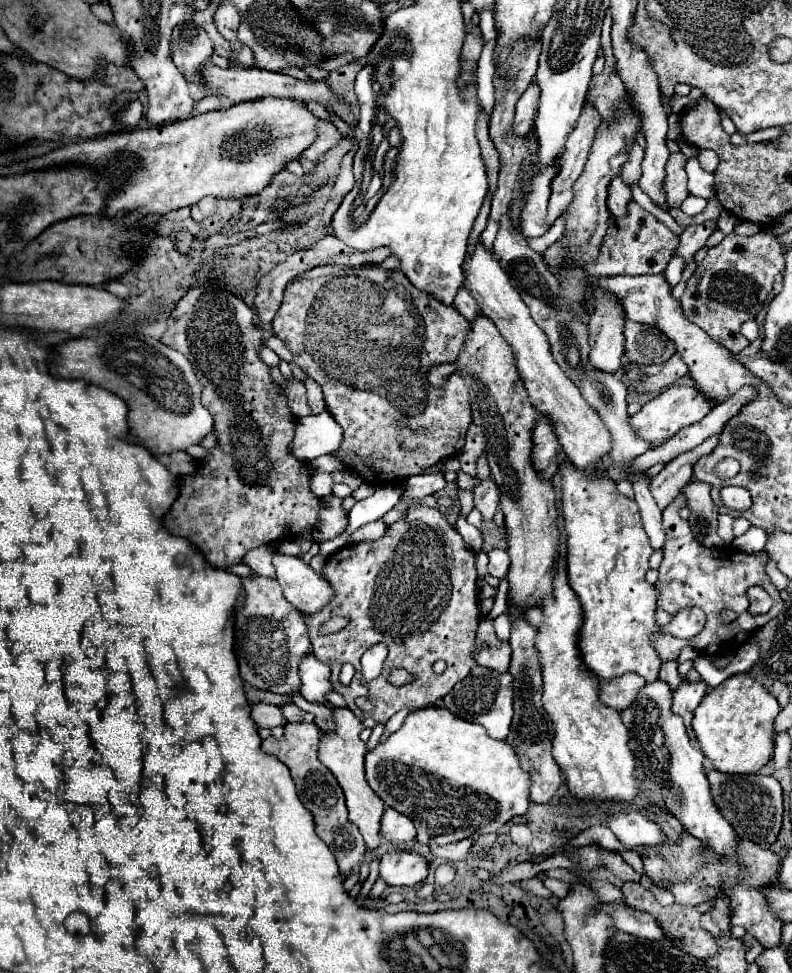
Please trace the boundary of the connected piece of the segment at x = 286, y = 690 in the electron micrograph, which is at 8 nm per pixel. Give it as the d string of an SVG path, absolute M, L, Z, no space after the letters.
M263 576L243 578L243 586L247 592L247 602L241 610L237 610L235 620L235 656L239 662L241 678L265 692L287 696L299 694L299 658L303 658L303 654L311 654L311 638L303 614L283 598L283 592L275 580L267 580Z

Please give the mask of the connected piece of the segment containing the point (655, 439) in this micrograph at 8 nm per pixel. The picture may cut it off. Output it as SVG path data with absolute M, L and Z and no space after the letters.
M671 386L665 392L661 392L657 398L653 398L651 402L643 404L643 408L629 416L627 424L635 430L635 434L651 444L661 444L667 438L675 436L681 428L691 426L693 422L699 422L703 416L707 416L711 412L713 404L695 388L695 386Z

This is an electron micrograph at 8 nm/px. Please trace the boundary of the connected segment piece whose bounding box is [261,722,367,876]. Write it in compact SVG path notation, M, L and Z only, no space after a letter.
M287 724L285 726L285 738L283 740L275 740L273 736L263 740L261 748L275 756L277 760L281 760L289 770L291 770L291 778L297 786L297 794L303 802L303 806L313 814L315 818L315 832L317 836L329 846L329 850L333 852L337 864L339 864L339 872L341 876L349 876L351 870L355 866L359 866L363 862L363 854L365 854L365 842L361 838L361 834L357 830L349 830L349 820L347 820L347 806L345 806L345 798L343 798L343 790L337 784L335 776L319 762L317 754L319 754L319 742L321 742L321 732L315 724Z

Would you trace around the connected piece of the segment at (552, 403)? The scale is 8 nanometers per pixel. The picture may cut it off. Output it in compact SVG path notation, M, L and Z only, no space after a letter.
M481 242L477 244L477 248L469 260L465 284L471 290L473 298L477 300L481 312L489 320L493 320L493 324L497 326L501 336L511 344L515 362L517 362L517 370L523 378L527 394L529 394L531 402L539 408L539 412L547 414L555 422L553 424L555 434L557 434L561 448L563 448L565 456L569 458L569 462L575 468L585 470L587 466L593 466L593 464L599 464L601 460L605 460L611 452L611 432L607 430L607 426L603 424L599 414L595 414L595 410L591 410L591 406L587 406L587 402L579 394L577 386L557 366L557 362L551 356L547 336L529 316L525 302L519 298L519 294L511 286L507 274L499 266L499 260L489 250L485 250L481 246Z

